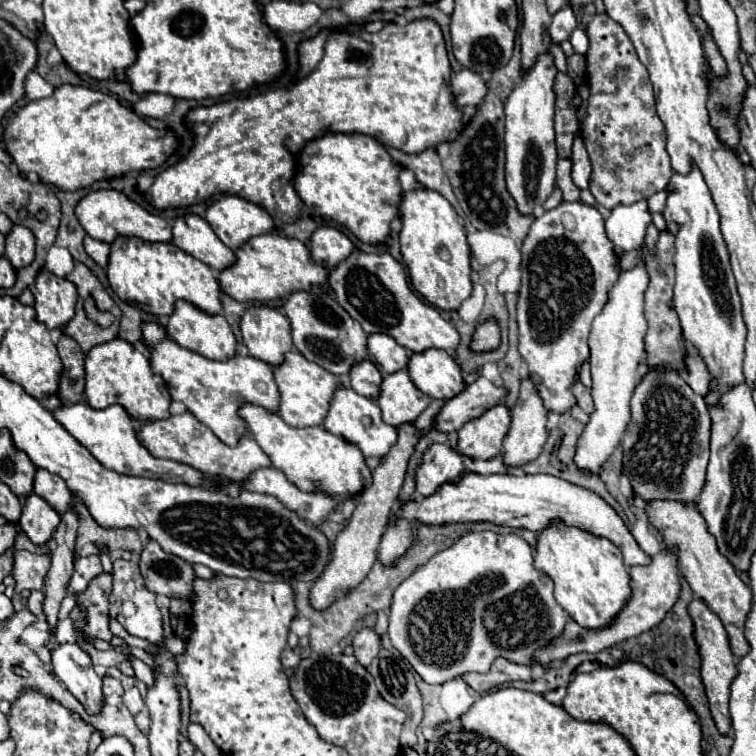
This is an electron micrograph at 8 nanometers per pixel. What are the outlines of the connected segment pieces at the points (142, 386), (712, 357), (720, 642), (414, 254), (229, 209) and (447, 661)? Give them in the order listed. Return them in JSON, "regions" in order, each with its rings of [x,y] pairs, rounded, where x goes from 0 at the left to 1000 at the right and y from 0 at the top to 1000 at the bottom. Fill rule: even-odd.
{"regions":[[[[148,448],[127,456],[114,470],[114,530],[124,541],[140,541],[146,536],[161,536],[175,554],[222,554],[222,538],[228,533],[222,512],[212,496],[201,493],[198,475],[188,470],[175,454],[164,448]]],[[[921,218],[913,229],[892,229],[884,247],[878,290],[897,295],[894,308],[894,377],[892,377],[892,409],[899,419],[905,446],[913,456],[923,462],[929,475],[937,483],[937,491],[944,496],[934,533],[950,533],[952,520],[963,512],[984,504],[981,480],[984,480],[984,451],[987,430],[979,414],[979,393],[974,385],[974,372],[966,356],[963,329],[952,308],[952,284],[931,242],[931,234]]],[[[918,792],[910,803],[913,816],[918,821],[918,843],[926,853],[926,866],[929,866],[929,901],[934,909],[934,922],[939,930],[939,940],[942,948],[947,954],[947,962],[955,972],[966,972],[968,964],[968,951],[966,951],[966,940],[963,940],[963,925],[966,925],[966,906],[971,901],[971,896],[976,893],[976,874],[971,872],[968,861],[966,861],[966,851],[963,851],[963,840],[952,824],[952,819],[937,806],[937,800],[931,795]]],[[[545,250],[532,255],[529,269],[529,335],[540,353],[545,380],[574,406],[603,411],[624,388],[622,369],[622,327],[614,300],[595,271],[582,255],[571,250]]],[[[294,258],[283,266],[272,279],[272,292],[307,332],[317,329],[331,313],[362,306],[362,290],[352,276],[312,258]]],[[[635,702],[635,705],[619,705],[614,710],[608,710],[598,724],[577,731],[563,747],[558,747],[545,763],[540,763],[532,774],[526,774],[526,779],[521,782],[521,795],[516,803],[516,829],[513,829],[513,840],[519,848],[519,856],[529,861],[529,866],[548,882],[548,888],[571,906],[582,906],[598,898],[606,898],[616,890],[646,890],[648,880],[659,872],[667,869],[677,877],[685,880],[704,880],[706,877],[706,861],[714,856],[722,856],[733,843],[738,843],[738,837],[743,837],[746,827],[751,824],[754,813],[735,798],[733,792],[733,771],[730,766],[720,758],[712,755],[706,750],[706,726],[683,705],[653,705],[653,702]]]]}

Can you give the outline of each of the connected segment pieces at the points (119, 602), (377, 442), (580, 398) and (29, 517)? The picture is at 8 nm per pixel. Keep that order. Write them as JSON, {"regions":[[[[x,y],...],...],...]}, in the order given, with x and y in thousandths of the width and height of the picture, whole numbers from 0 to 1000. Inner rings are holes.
{"regions":[[[[153,739],[151,742],[151,776],[146,784],[146,816],[153,819],[172,840],[180,840],[185,845],[198,848],[201,853],[217,851],[217,832],[214,832],[214,811],[206,800],[206,787],[198,784],[190,774],[190,766],[183,753],[183,742],[172,739]],[[167,800],[172,800],[172,813],[167,813]]],[[[452,512],[444,517],[444,522],[437,533],[431,557],[429,557],[429,567],[442,573],[444,578],[452,578],[452,581],[474,589],[476,597],[481,599],[481,604],[508,604],[516,597],[516,591],[526,583],[526,570],[519,562],[511,562],[505,556],[505,549],[500,546],[500,533],[474,522],[463,512]]],[[[762,504],[759,512],[757,512],[757,520],[762,525],[762,533],[775,544],[775,546],[783,546],[786,544],[786,533],[783,533],[783,525],[780,525],[780,515],[770,509],[770,504]]],[[[40,655],[29,673],[26,697],[45,721],[58,721],[74,697],[79,694],[79,681],[50,655]]]]}

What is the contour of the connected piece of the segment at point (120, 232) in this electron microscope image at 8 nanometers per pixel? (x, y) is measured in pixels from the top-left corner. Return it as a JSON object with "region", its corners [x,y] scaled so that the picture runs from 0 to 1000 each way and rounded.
{"region":[[[135,250],[116,255],[103,271],[101,271],[101,287],[114,303],[114,308],[127,319],[148,321],[153,313],[185,313],[198,321],[225,321],[228,319],[228,298],[222,303],[222,292],[190,279],[185,271],[172,266],[164,255],[156,255],[151,250]]]}

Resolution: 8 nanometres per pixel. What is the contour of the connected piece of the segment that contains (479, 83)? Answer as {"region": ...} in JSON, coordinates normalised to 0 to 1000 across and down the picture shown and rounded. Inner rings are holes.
{"region":[[[611,91],[608,97],[598,99],[598,123],[603,128],[603,136],[608,142],[619,142],[619,139],[632,139],[643,123],[646,123],[646,112],[643,107],[627,97],[624,91]]]}

